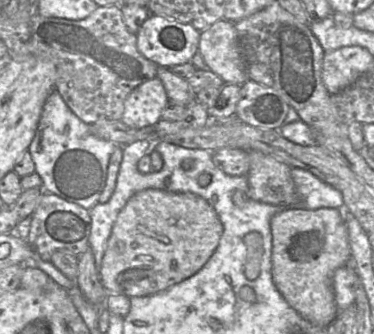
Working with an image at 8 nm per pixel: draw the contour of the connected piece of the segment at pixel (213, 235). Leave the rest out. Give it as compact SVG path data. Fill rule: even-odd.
M159 189L139 191L117 216L99 270L100 281L109 294L134 297L161 292L197 273L215 252L222 233L223 225L213 206L199 195Z

